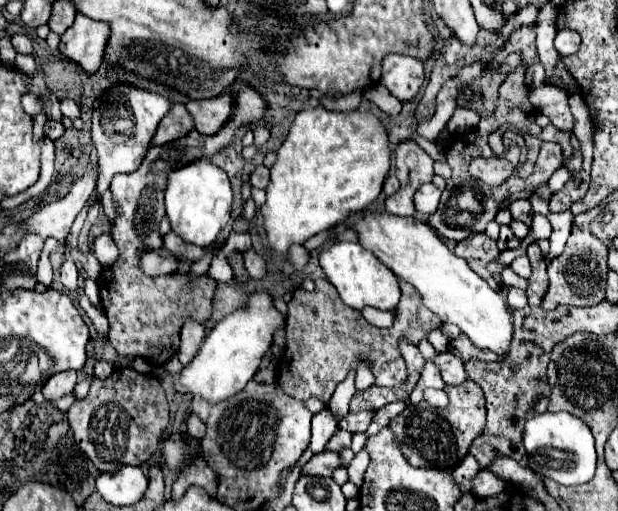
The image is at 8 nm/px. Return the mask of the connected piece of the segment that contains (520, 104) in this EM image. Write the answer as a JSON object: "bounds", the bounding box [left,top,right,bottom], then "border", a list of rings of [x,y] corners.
{"bounds":[478,63,542,135],"border":[[[520,63],[500,85],[496,113],[482,119],[478,129],[488,131],[488,135],[502,125],[514,125],[526,135],[538,135],[542,131],[542,127],[538,127],[534,119],[530,119],[536,117],[536,109],[528,101],[528,87],[524,79],[526,79],[526,65]]]}

